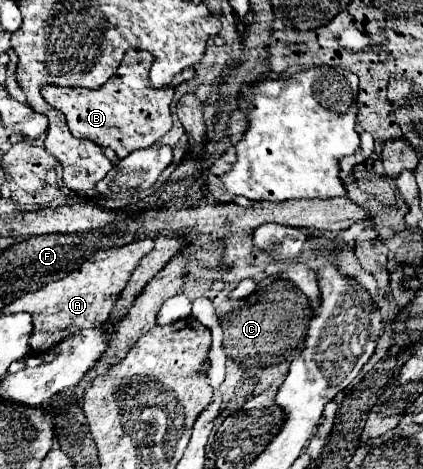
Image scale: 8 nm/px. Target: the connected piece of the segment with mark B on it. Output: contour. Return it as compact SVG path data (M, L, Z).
M130 48L118 68L118 72L98 90L84 90L84 88L60 88L60 86L42 86L44 100L60 110L66 116L68 128L72 136L92 140L100 146L108 146L116 152L122 160L130 152L152 146L158 142L170 128L172 128L172 114L170 102L174 96L172 86L152 88L148 82L148 72L152 66L154 56L150 52Z

